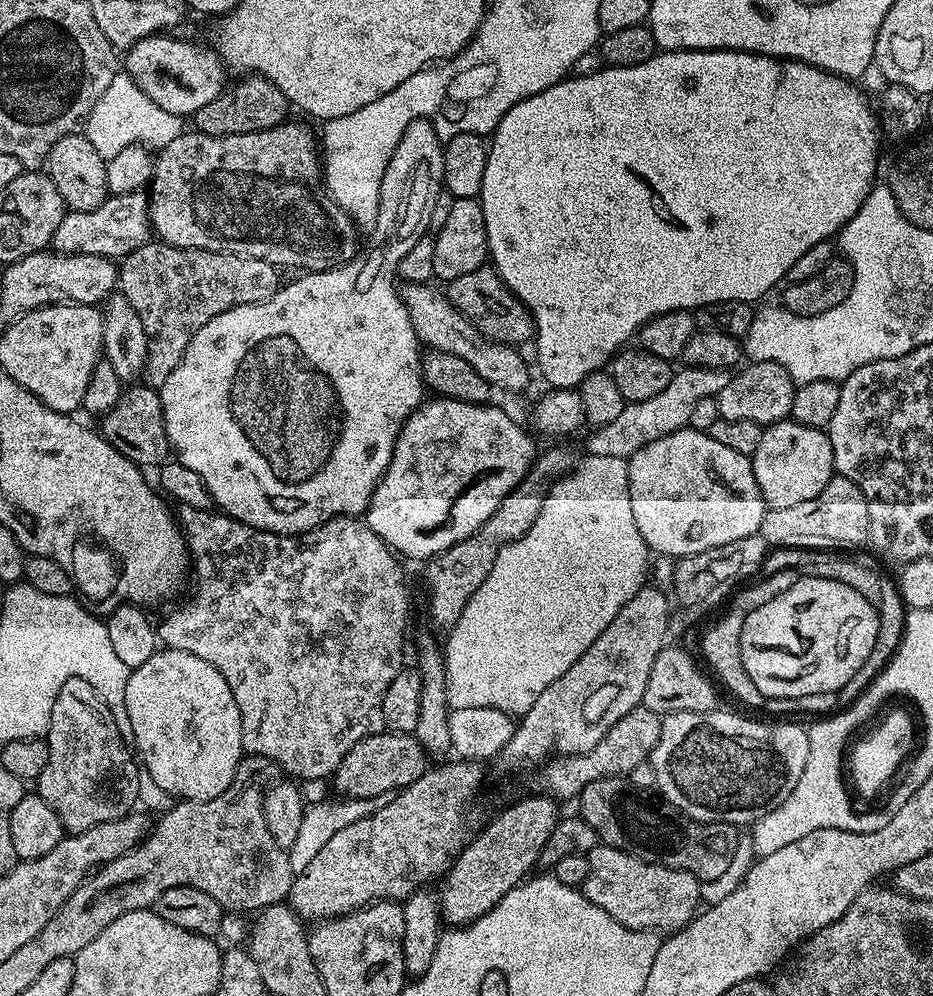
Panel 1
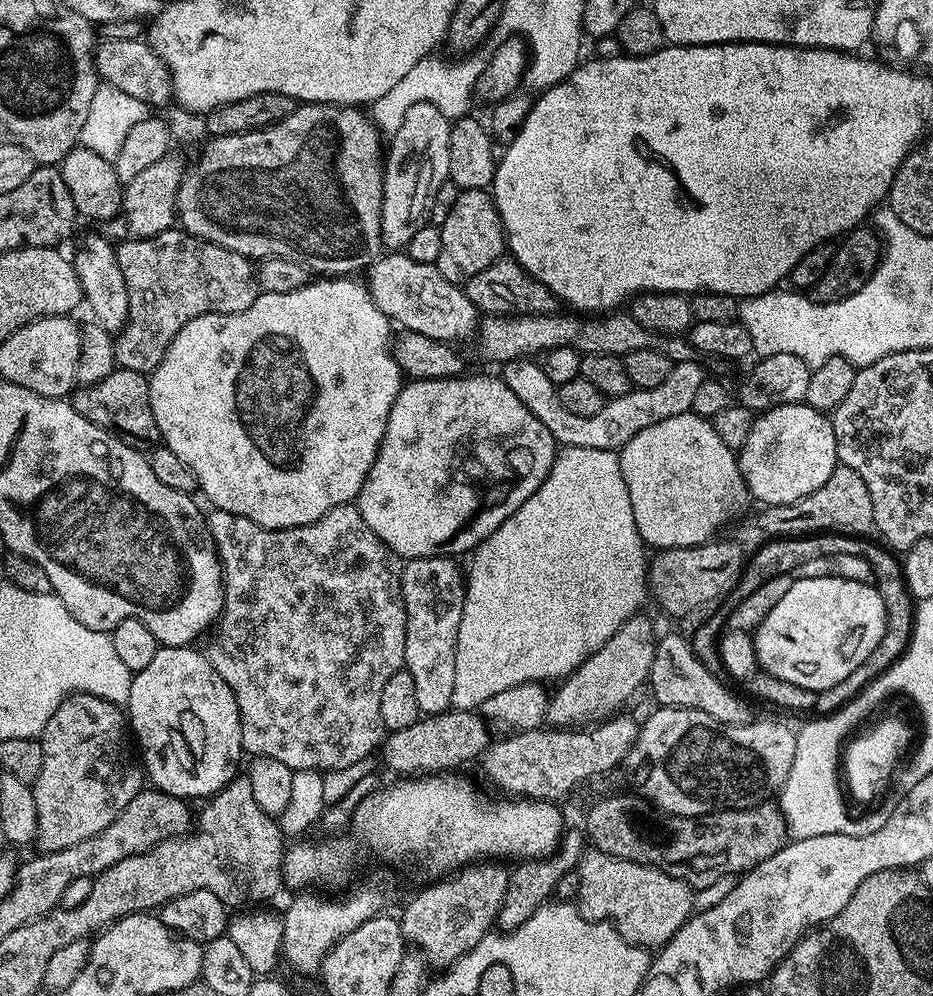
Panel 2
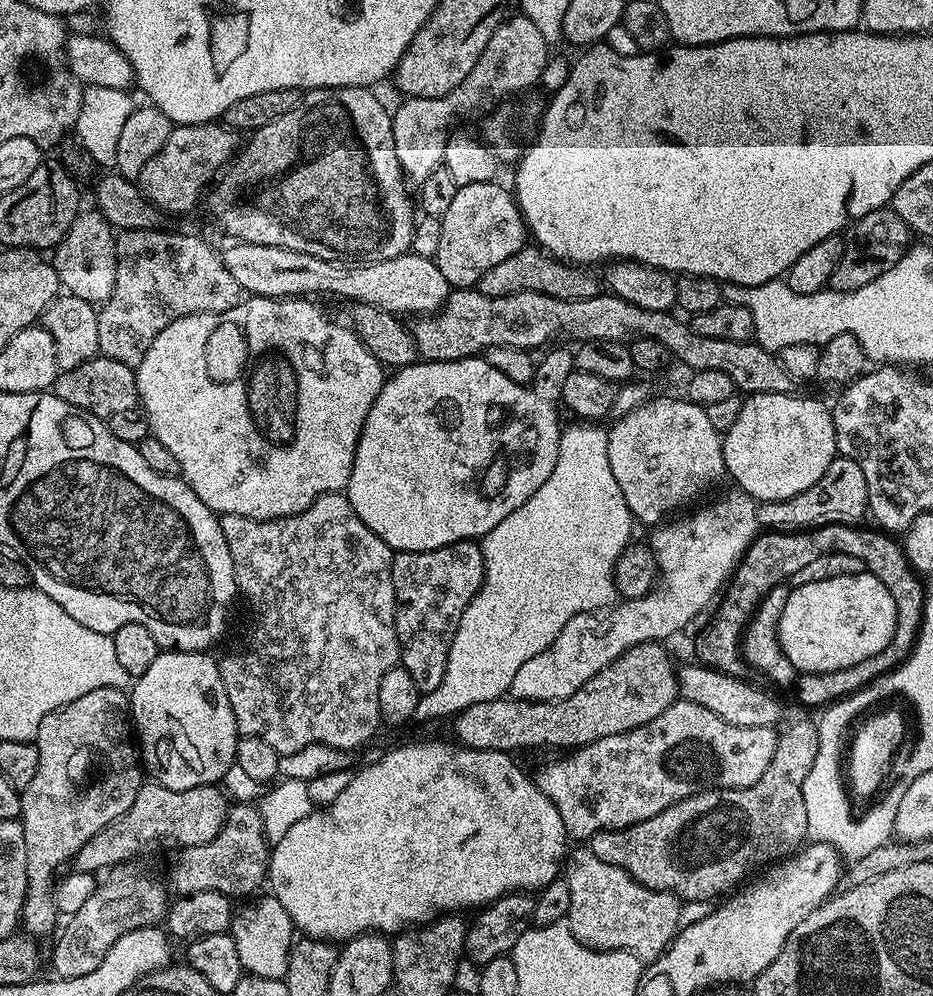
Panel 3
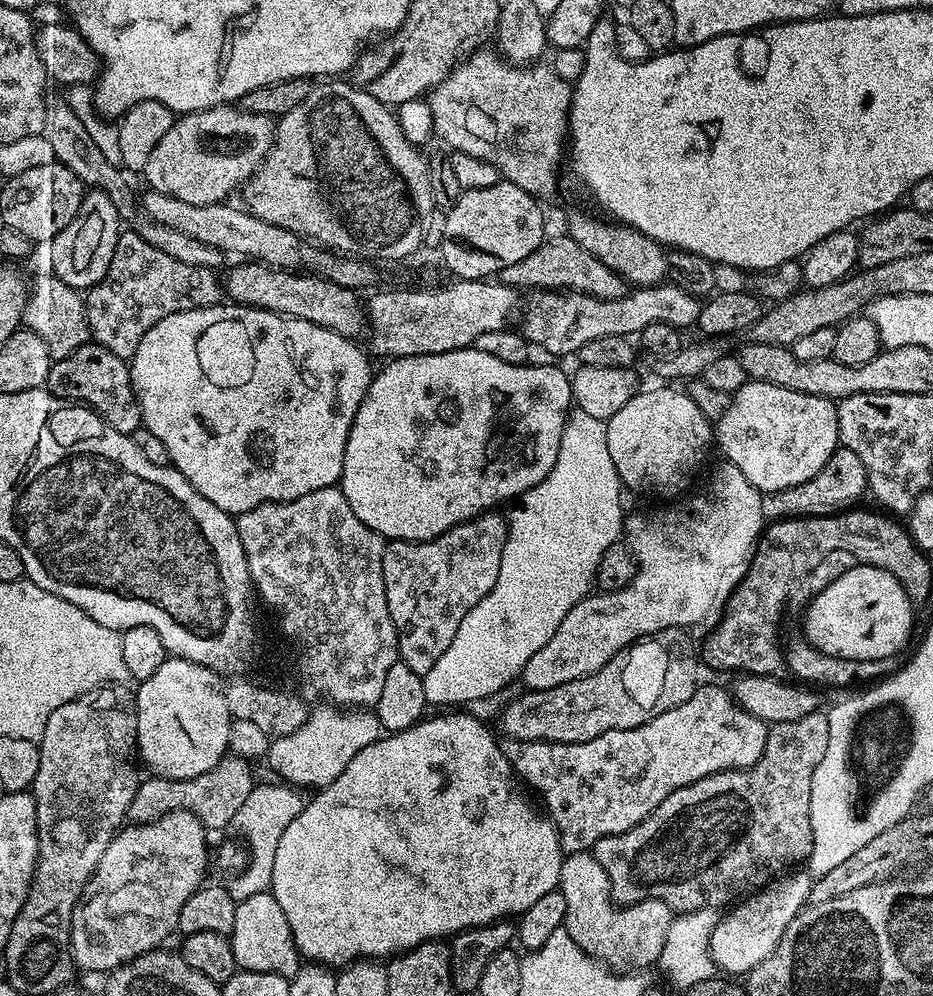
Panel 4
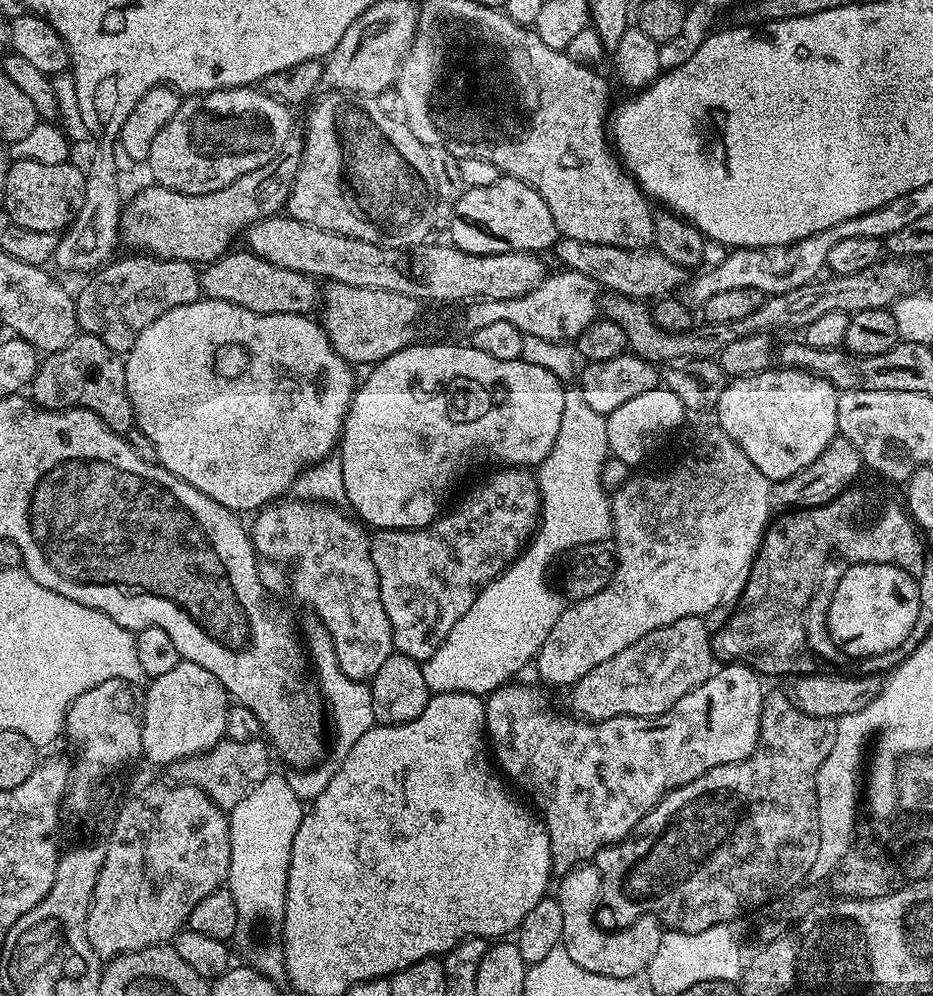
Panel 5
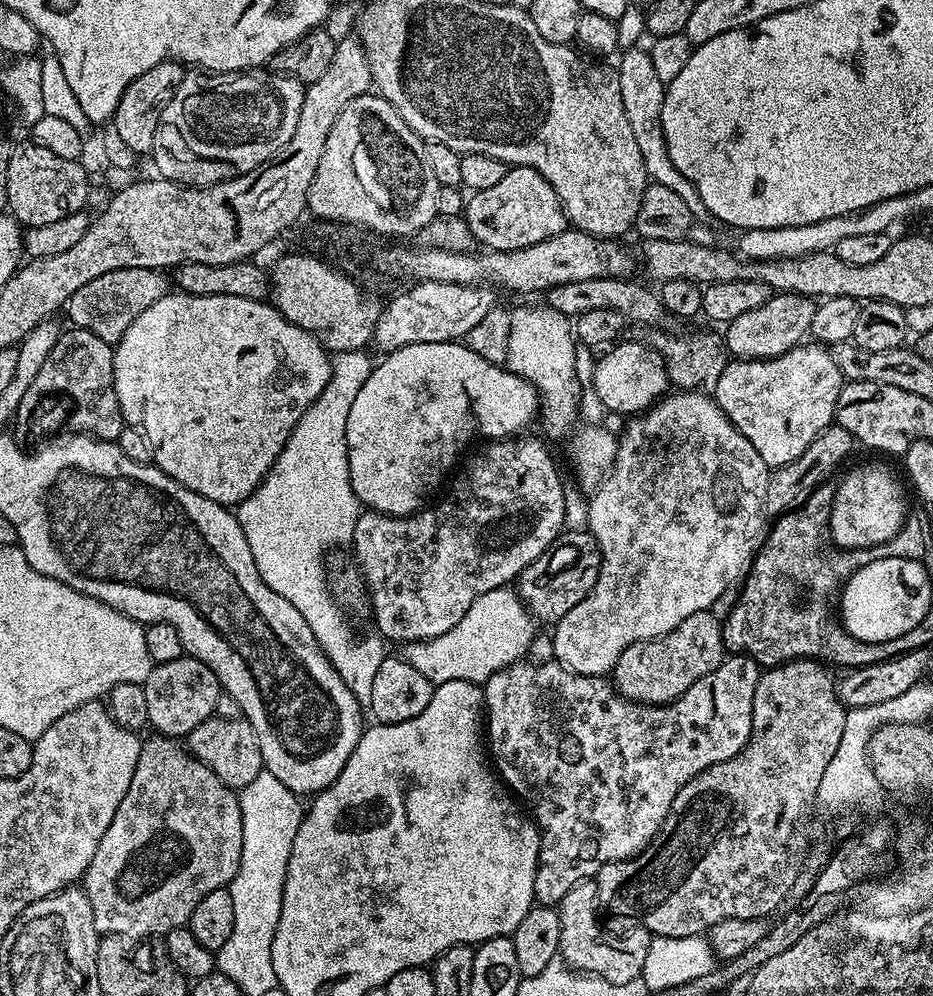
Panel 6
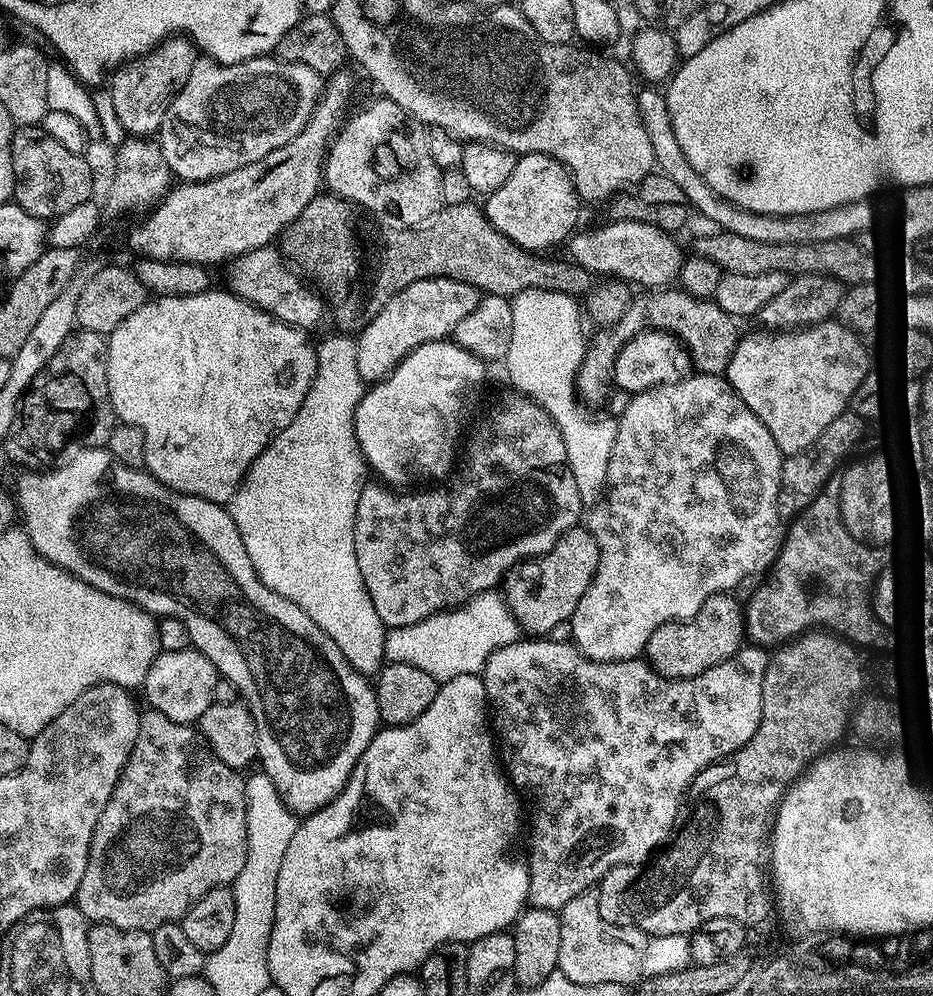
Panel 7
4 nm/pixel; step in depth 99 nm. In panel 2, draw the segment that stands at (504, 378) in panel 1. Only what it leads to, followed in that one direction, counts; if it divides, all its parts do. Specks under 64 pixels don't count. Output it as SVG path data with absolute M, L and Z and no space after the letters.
M390 252L374 260L366 275L375 305L401 329L444 343L462 340L477 331L480 314L476 307L459 285L442 277L435 264L415 262L404 252Z

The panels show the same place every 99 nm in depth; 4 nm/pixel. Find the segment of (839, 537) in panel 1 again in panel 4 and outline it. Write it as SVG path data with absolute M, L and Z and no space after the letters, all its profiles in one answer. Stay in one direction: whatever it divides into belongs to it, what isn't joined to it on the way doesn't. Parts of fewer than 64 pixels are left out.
M837 447L836 452L828 459L826 466L814 478L802 482L793 488L787 488L781 492L773 492L765 495L762 499L764 519L775 522L785 518L798 516L811 516L817 510L832 514L837 510L847 509L863 492L869 491L868 475L862 466L862 458L854 454L846 447Z

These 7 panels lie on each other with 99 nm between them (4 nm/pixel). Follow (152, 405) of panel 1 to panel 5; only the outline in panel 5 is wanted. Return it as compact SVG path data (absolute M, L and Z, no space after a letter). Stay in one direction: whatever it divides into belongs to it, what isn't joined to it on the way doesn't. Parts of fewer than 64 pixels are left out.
M83 334L76 335L62 350L47 353L41 361L41 365L36 370L38 384L60 384L66 386L66 392L62 392L62 400L66 398L64 394L70 392L70 408L89 408L100 410L100 416L104 419L104 424L111 432L121 434L128 433L134 427L134 417L132 415L132 403L126 390L126 370L124 369L125 357L121 353L110 350L102 338L94 338Z

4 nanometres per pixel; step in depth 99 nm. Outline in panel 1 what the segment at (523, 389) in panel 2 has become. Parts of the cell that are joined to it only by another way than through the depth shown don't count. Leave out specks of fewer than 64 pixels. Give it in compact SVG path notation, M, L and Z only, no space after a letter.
M681 367L673 371L670 386L654 398L646 398L646 402L625 403L622 414L614 418L614 422L601 424L588 440L587 455L605 456L606 458L622 458L627 460L642 446L662 438L666 434L674 434L674 430L687 428L690 422L690 413L702 398L714 398L726 386L729 373L722 368L686 368Z

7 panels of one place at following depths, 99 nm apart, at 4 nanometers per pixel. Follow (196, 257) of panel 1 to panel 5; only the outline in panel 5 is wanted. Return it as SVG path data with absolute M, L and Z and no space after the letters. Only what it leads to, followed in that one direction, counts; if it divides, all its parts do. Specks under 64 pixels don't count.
M124 254L119 258L113 259L111 262L104 265L103 268L91 273L87 277L88 280L84 284L84 289L81 292L75 293L76 297L76 317L78 318L78 329L83 335L93 336L94 338L102 338L102 342L106 342L106 346L110 346L110 350L121 354L127 354L132 349L134 342L138 338L138 334L142 334L142 330L146 330L146 326L150 326L150 322L154 322L162 314L166 314L170 310L174 310L178 306L186 306L190 302L201 299L202 293L200 290L200 272L197 265L192 264L188 260L164 260L162 257L156 257L149 254Z

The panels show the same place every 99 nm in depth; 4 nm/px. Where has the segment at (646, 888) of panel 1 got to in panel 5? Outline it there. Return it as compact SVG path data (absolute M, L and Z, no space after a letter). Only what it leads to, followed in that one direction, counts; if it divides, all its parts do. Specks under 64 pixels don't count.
M595 863L582 864L578 868L572 868L559 877L560 885L554 888L554 898L562 906L562 934L564 939L562 946L570 958L582 970L590 970L590 974L609 976L610 978L630 978L639 976L647 969L651 958L657 953L658 942L661 942L665 929L654 916L638 918L629 928L622 928L615 932L605 932L596 922L596 910L600 903L600 875Z

